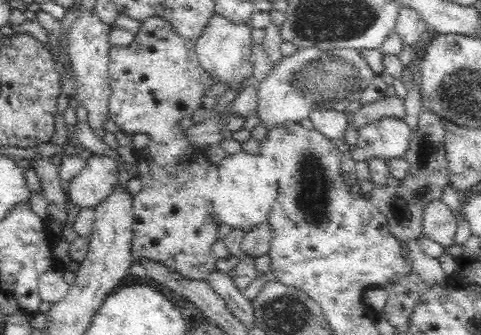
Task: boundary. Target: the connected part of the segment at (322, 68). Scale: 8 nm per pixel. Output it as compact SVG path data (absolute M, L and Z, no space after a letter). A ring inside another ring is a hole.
M316 48L298 49L294 54L282 57L278 64L269 70L265 79L257 84L258 106L256 113L261 124L270 130L280 126L284 122L300 123L308 118L312 108L322 108L332 102L342 102L350 99L350 102L359 100L362 90L366 90L372 84L374 71L369 67L361 50L356 49L333 49L330 52L321 52Z

